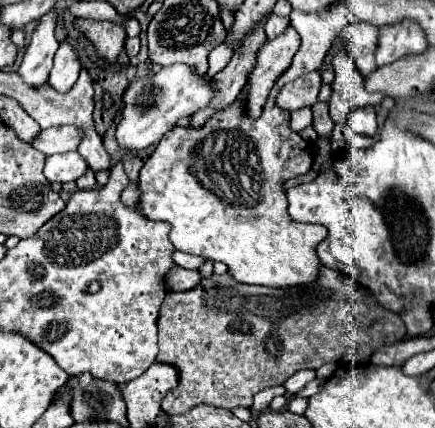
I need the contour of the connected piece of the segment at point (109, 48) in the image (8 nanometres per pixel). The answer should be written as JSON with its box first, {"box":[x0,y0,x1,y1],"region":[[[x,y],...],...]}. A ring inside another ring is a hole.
{"box":[78,19,126,61],"region":[[[78,19],[78,29],[90,37],[98,49],[98,53],[106,61],[114,61],[118,53],[122,51],[126,31],[122,25],[114,25],[108,21],[90,21],[90,19]]]}

